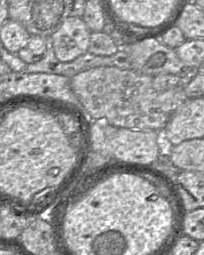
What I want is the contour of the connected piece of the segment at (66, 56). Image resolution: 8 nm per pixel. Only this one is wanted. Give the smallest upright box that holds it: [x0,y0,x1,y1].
[51,16,92,62]

